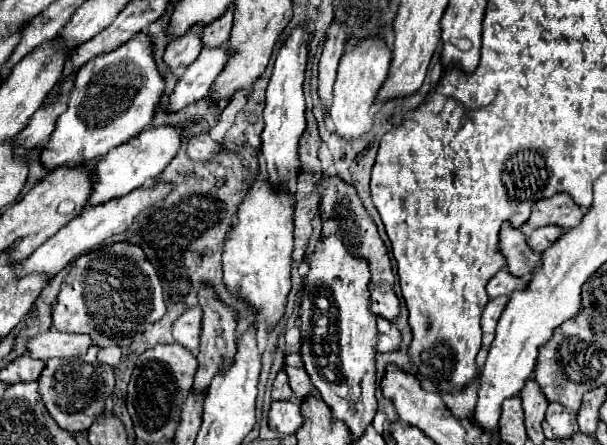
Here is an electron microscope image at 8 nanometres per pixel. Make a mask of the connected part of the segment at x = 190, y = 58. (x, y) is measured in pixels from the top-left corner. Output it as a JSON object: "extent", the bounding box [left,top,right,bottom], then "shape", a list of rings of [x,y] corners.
{"extent":[164,24,204,70],"shape":[[[194,24],[194,28],[188,28],[188,32],[184,36],[180,36],[168,44],[168,48],[164,52],[164,62],[172,70],[190,66],[202,50],[202,40],[200,40],[202,34],[204,34],[204,24]]]}

